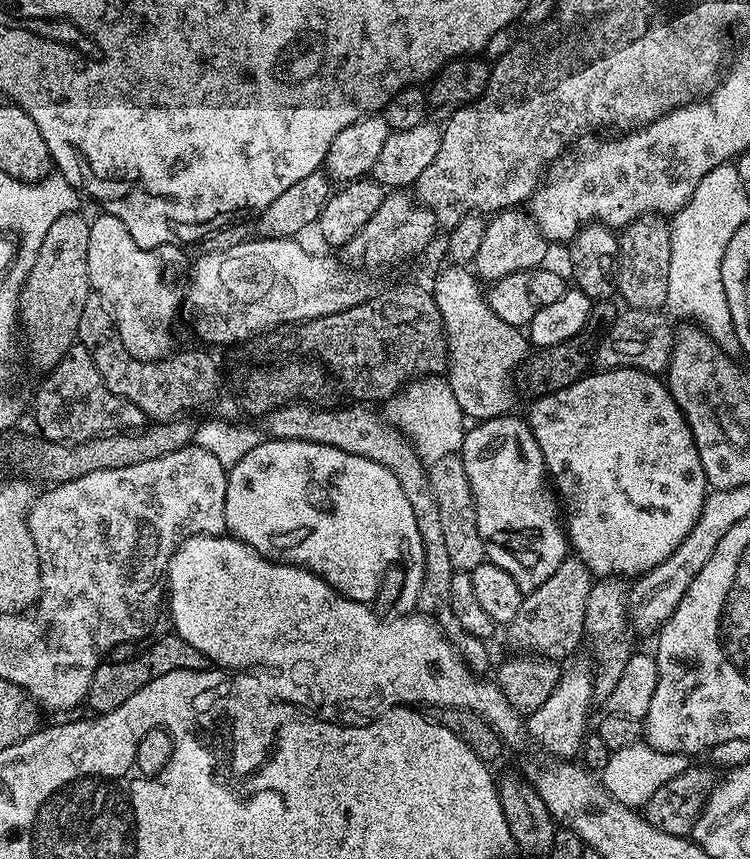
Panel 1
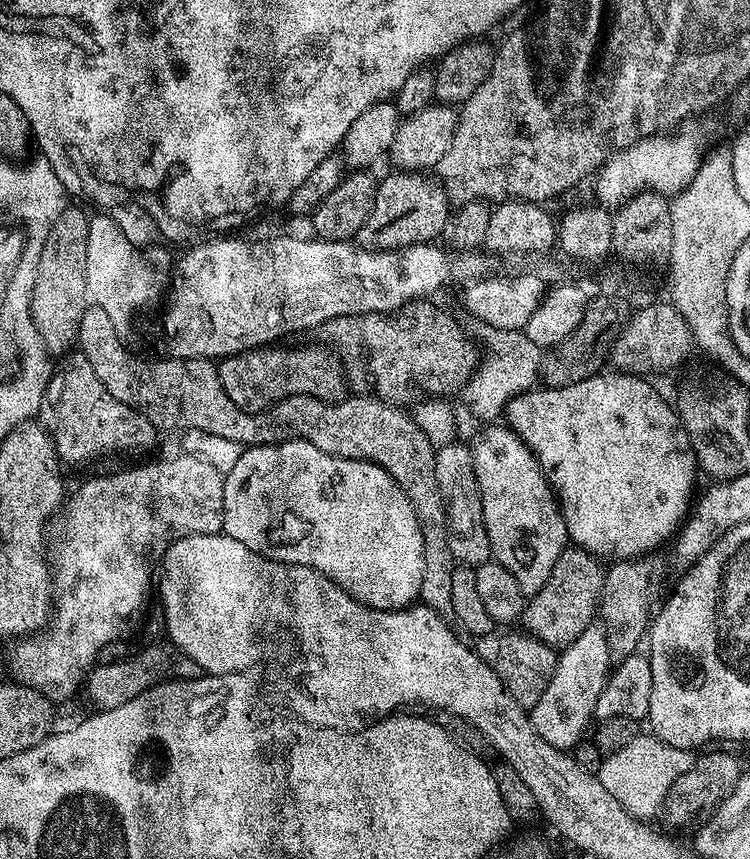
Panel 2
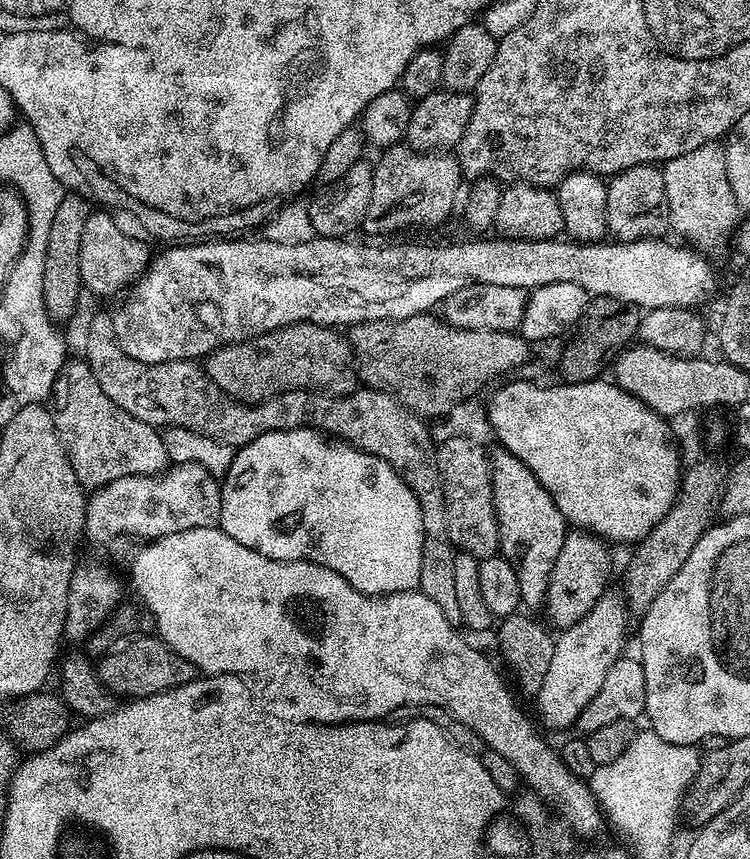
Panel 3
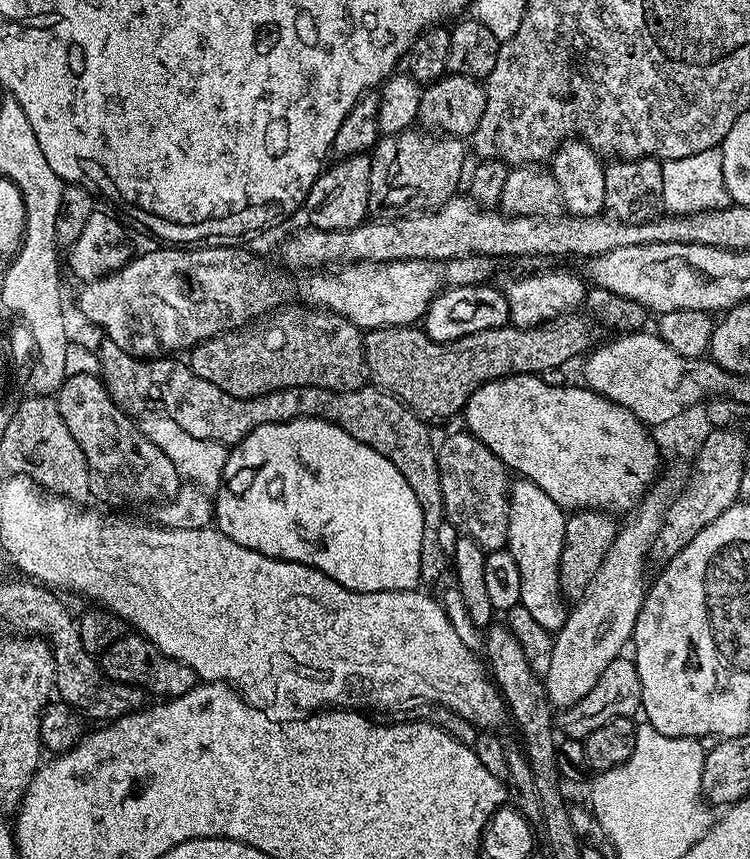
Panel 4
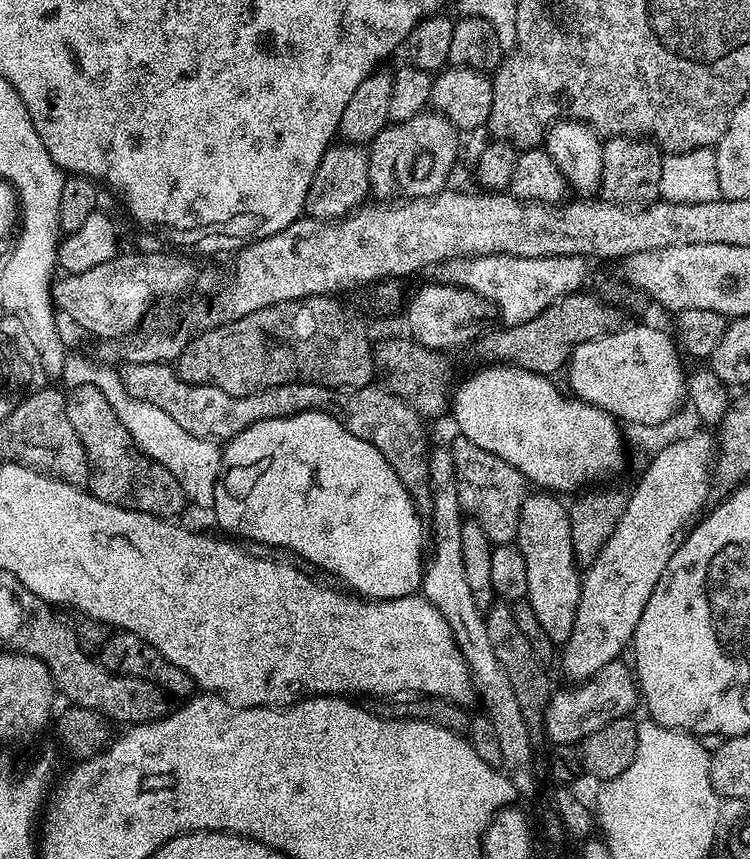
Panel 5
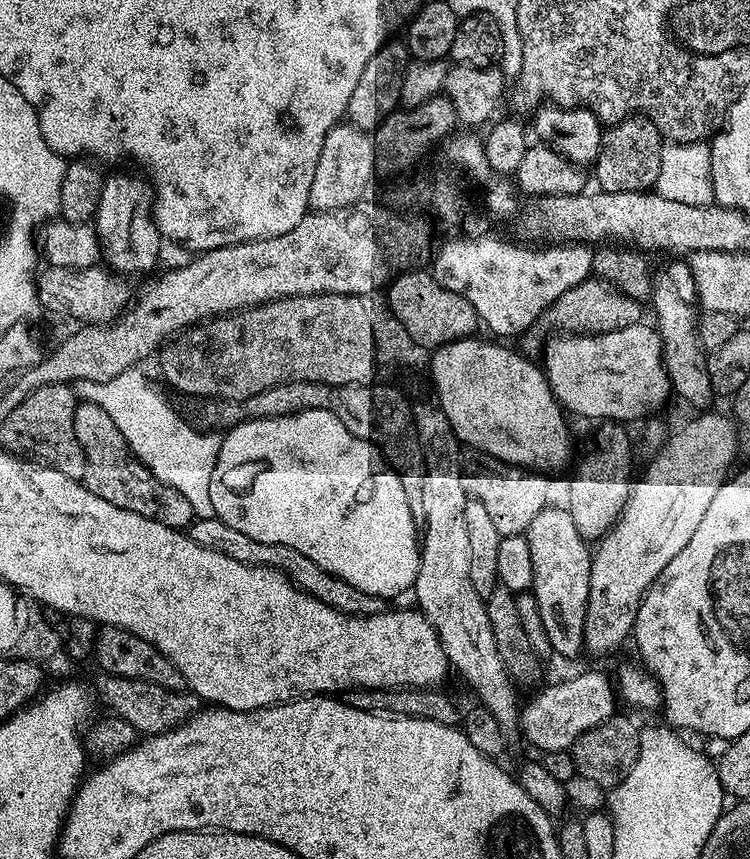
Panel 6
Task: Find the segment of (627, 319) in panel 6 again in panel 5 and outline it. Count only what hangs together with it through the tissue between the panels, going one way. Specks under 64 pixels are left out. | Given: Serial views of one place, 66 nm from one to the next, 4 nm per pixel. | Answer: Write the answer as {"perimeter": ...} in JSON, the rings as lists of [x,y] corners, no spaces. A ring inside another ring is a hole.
{"perimeter":[[[587,291],[573,292],[554,302],[538,318],[530,318],[530,322],[510,324],[501,327],[501,332],[488,330],[479,337],[475,345],[481,361],[498,364],[513,364],[516,368],[530,370],[539,376],[551,377],[565,367],[568,357],[582,342],[594,342],[598,338],[606,338],[620,328],[625,327],[626,316],[621,309],[601,300],[599,295],[587,296]]]}

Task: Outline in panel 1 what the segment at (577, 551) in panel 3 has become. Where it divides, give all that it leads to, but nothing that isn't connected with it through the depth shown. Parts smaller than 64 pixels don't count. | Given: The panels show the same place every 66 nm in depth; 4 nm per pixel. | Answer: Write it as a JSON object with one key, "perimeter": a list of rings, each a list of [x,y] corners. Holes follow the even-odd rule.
{"perimeter":[[[566,558],[542,586],[527,593],[518,606],[518,614],[506,626],[508,640],[524,654],[531,654],[557,662],[564,659],[582,644],[586,598],[594,583],[592,572],[579,558]]]}

